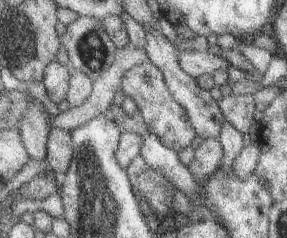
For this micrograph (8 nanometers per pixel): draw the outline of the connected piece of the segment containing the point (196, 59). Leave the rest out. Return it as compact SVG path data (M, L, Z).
M183 50L177 54L179 68L191 78L197 79L203 74L213 74L215 70L226 70L228 62L219 55L206 51Z

